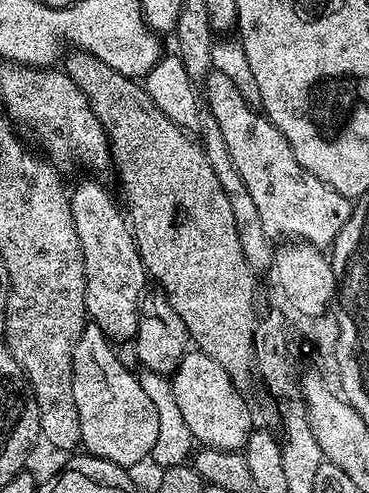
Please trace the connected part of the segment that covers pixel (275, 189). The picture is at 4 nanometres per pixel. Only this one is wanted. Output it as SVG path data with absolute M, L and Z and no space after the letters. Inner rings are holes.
M209 73L203 83L203 100L223 130L227 150L255 202L267 236L285 236L281 238L289 242L314 244L320 249L332 245L353 212L350 197L339 194L339 190L303 170L303 166L299 166L299 158L291 154L287 138L283 138L268 116L246 102L227 74Z

